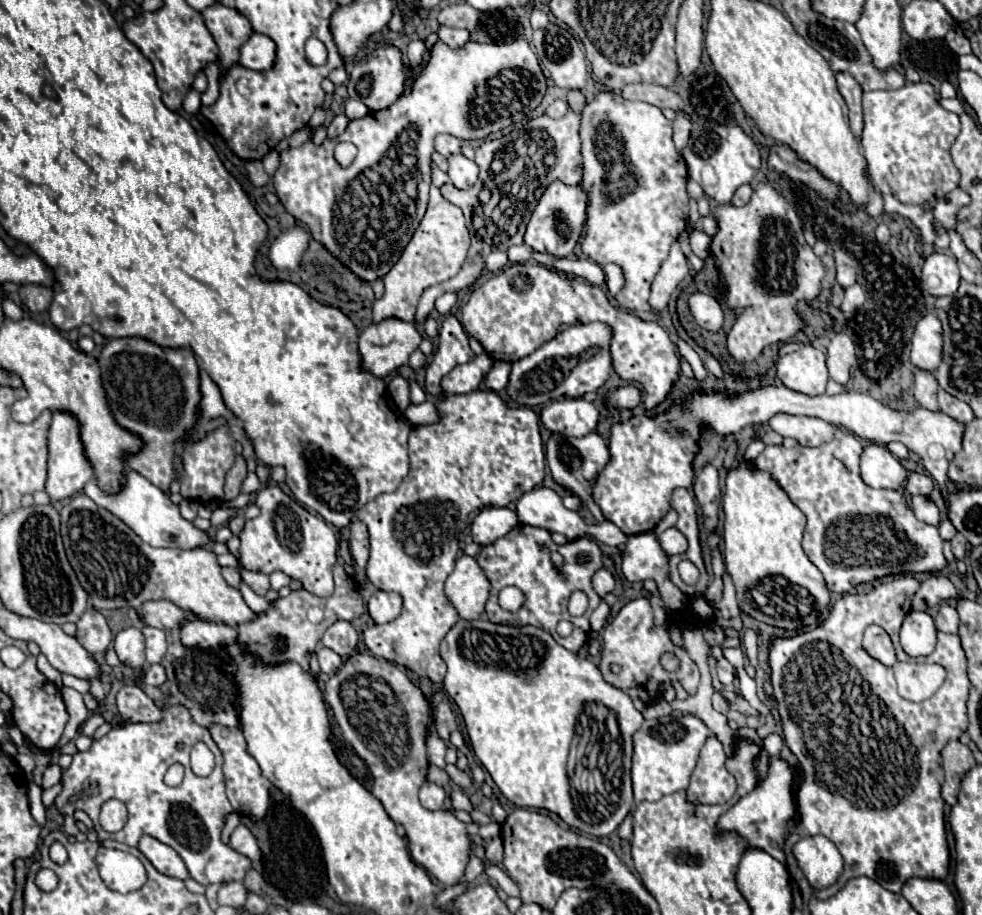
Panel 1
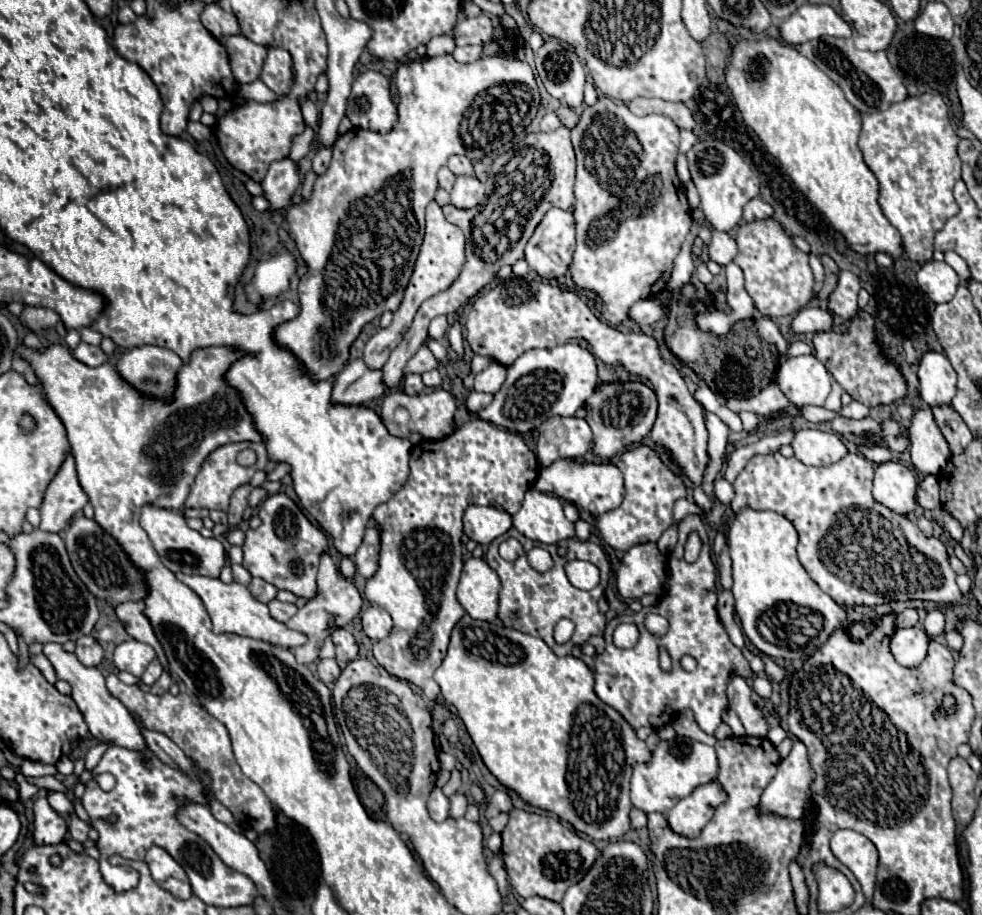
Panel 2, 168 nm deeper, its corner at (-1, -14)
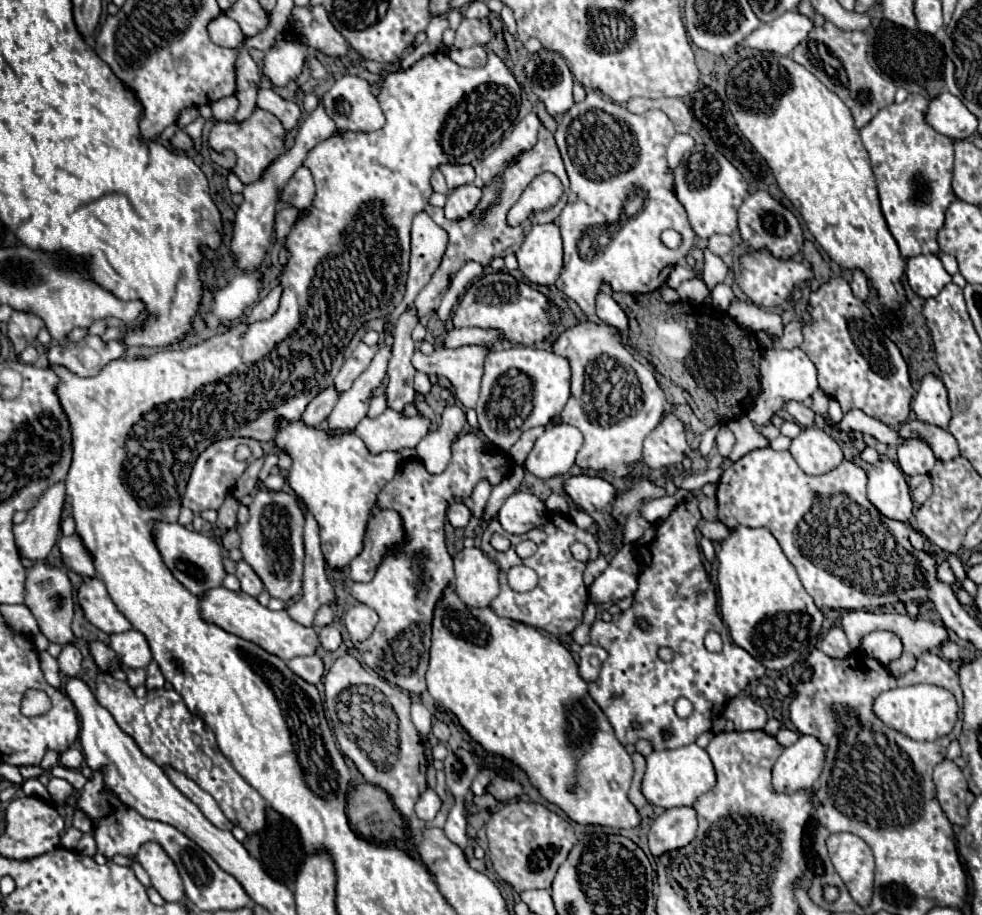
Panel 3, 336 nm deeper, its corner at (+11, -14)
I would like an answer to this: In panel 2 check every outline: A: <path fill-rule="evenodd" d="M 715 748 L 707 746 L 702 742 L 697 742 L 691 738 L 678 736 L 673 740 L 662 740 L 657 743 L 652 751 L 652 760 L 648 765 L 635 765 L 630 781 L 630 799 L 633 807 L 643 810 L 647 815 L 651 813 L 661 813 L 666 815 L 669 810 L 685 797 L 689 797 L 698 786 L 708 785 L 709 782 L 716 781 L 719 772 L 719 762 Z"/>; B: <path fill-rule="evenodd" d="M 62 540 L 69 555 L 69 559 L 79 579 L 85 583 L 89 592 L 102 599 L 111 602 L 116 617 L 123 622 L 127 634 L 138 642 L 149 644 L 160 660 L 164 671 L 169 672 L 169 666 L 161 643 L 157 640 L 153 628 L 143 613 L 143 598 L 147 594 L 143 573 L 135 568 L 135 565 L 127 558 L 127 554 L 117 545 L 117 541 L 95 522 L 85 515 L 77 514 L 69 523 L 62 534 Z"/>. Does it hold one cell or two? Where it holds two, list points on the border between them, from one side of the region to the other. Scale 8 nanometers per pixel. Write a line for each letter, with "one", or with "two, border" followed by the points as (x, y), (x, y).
A: one
B: two, border (142, 601), (122, 601), (113, 606)

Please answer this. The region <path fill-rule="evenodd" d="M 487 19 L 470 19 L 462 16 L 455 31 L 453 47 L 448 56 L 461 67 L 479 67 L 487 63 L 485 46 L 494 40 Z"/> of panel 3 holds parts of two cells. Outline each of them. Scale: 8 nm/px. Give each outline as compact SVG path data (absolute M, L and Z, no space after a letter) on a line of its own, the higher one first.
M462 16L459 28L455 31L454 48L469 48L471 46L486 46L494 40L487 19L470 19Z
M471 46L461 49L452 47L448 51L448 56L461 67L479 67L487 63L488 53L484 46Z

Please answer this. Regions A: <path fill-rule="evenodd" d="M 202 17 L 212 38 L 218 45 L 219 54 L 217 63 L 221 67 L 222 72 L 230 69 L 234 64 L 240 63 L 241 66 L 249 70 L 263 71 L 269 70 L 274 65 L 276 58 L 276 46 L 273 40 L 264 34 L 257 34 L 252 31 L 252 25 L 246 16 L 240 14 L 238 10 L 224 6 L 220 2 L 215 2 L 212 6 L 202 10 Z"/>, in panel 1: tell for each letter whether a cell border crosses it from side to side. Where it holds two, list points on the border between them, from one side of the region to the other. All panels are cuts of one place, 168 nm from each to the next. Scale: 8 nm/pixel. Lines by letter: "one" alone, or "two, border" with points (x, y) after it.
A: two, border (253, 33), (238, 49), (239, 62)

